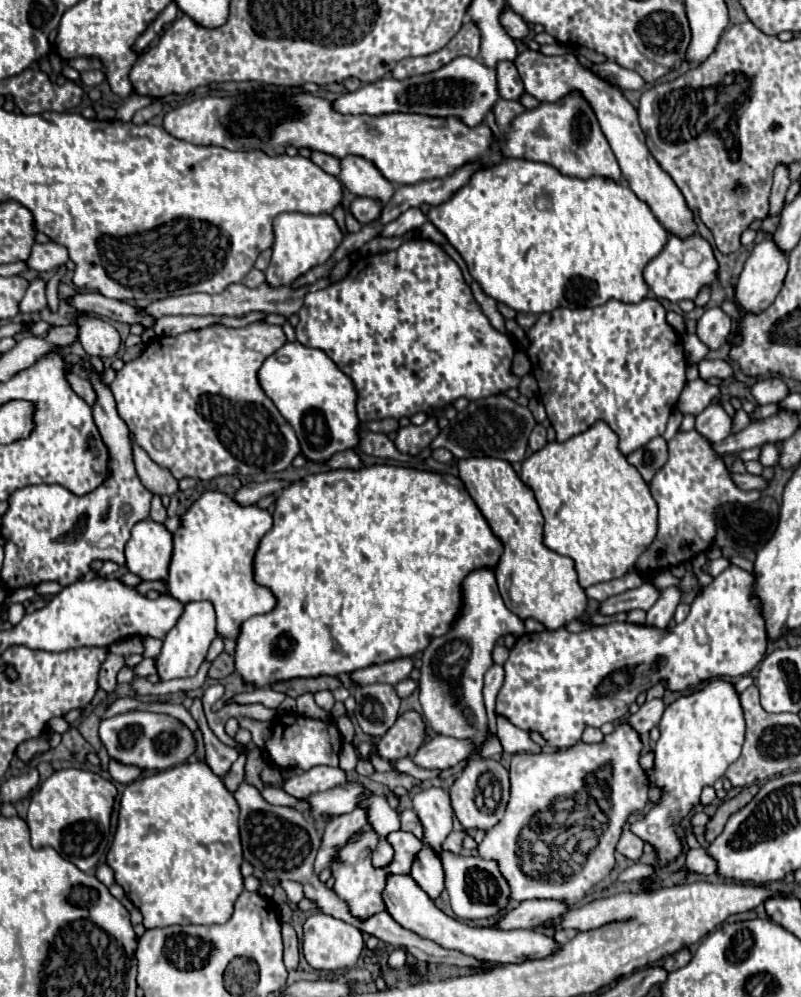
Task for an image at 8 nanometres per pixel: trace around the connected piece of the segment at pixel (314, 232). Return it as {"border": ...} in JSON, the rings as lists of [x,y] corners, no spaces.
{"border":[[[280,213],[274,219],[274,245],[272,245],[272,261],[266,269],[266,281],[272,287],[292,285],[298,277],[308,273],[312,267],[326,263],[336,247],[342,243],[344,233],[332,215],[302,215],[302,213]]]}

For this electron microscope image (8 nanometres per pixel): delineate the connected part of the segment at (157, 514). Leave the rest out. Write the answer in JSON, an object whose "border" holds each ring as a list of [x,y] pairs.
{"border":[[[154,495],[154,497],[152,497],[150,519],[152,519],[152,521],[156,521],[156,523],[164,523],[164,519],[166,519],[166,509],[164,509],[164,505],[162,505],[162,501],[160,501],[160,497],[158,497],[158,495]]]}

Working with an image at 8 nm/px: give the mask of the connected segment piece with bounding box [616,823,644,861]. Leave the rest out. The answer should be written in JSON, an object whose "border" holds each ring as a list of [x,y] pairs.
{"border":[[[626,823],[624,829],[622,829],[622,835],[620,835],[620,841],[616,845],[616,851],[620,851],[624,857],[628,857],[632,861],[638,861],[640,855],[642,855],[642,847],[644,847],[644,841],[638,839],[630,831],[630,823]]]}

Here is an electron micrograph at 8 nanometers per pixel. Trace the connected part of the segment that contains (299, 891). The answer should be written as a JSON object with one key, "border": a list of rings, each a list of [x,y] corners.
{"border":[[[284,881],[282,883],[282,887],[284,887],[284,891],[286,891],[286,895],[288,895],[288,901],[290,903],[298,903],[298,901],[302,901],[304,899],[304,887],[302,887],[302,883],[294,883],[294,881]]]}

